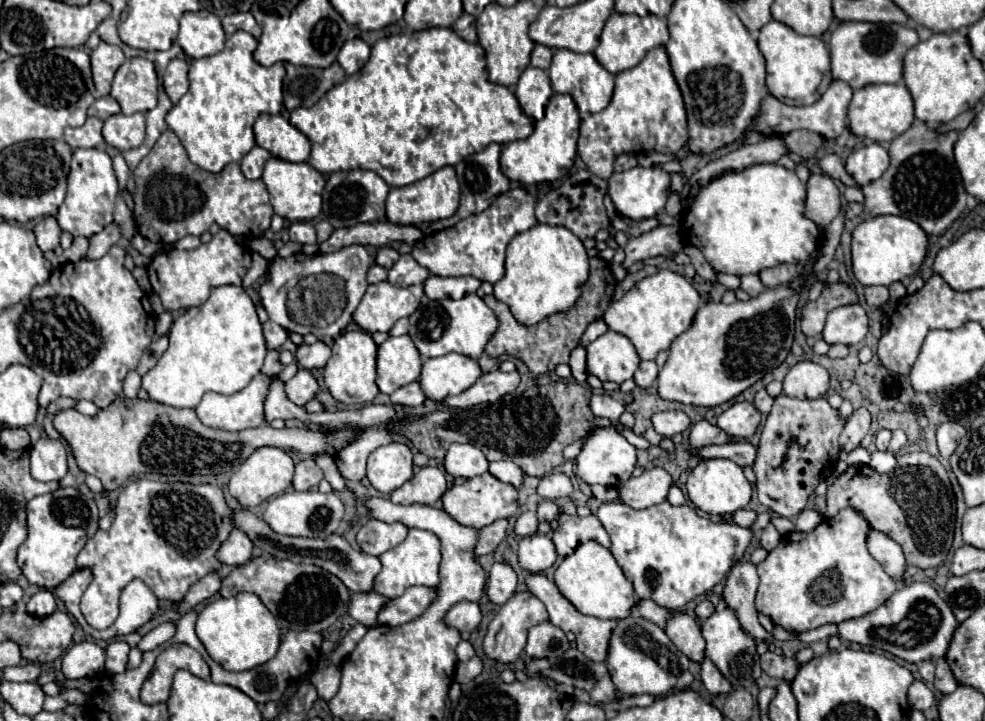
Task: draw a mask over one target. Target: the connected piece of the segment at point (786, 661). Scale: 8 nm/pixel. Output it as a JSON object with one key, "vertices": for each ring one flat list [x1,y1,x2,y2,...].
{"vertices":[[766,652,760,656,760,664,762,670,772,676,772,678,782,678,782,680,792,680,798,672,798,662,794,658,786,658,786,656,778,656,774,652]]}

